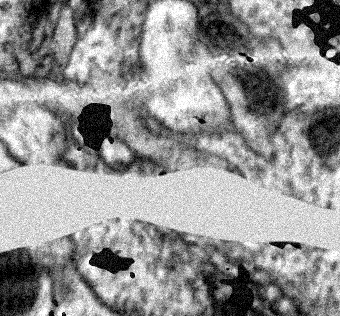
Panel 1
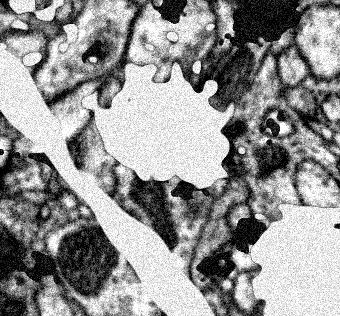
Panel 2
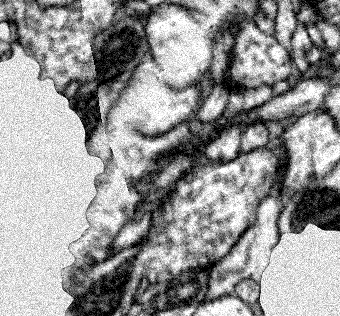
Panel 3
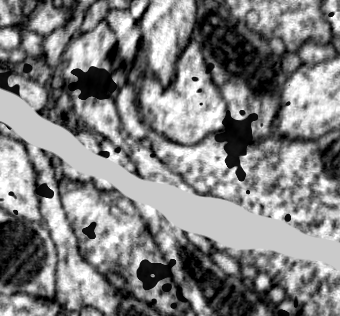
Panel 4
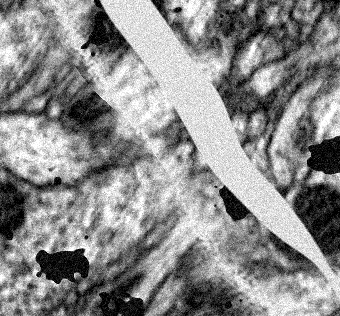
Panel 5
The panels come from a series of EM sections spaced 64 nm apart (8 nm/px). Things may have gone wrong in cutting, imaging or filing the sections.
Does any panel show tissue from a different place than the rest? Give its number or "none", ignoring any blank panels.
2

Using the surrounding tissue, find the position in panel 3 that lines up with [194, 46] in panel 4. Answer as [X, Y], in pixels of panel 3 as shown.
[149, 56]

